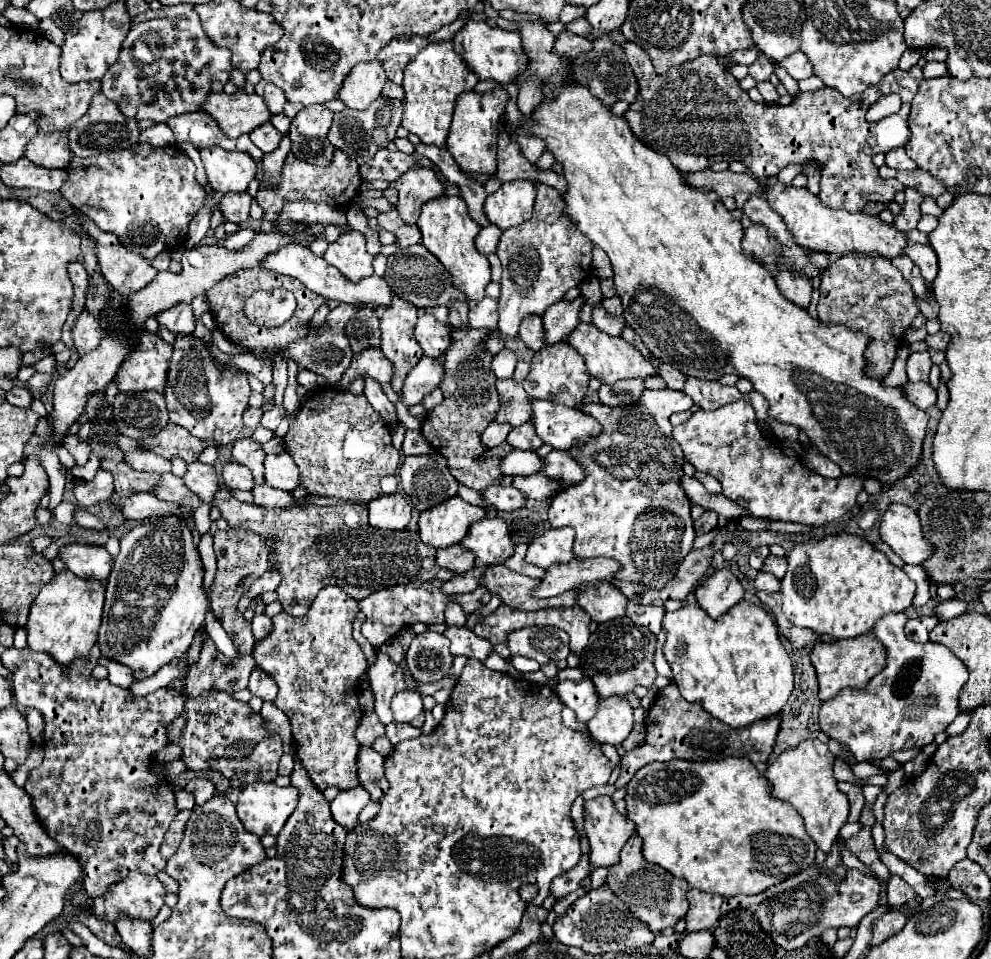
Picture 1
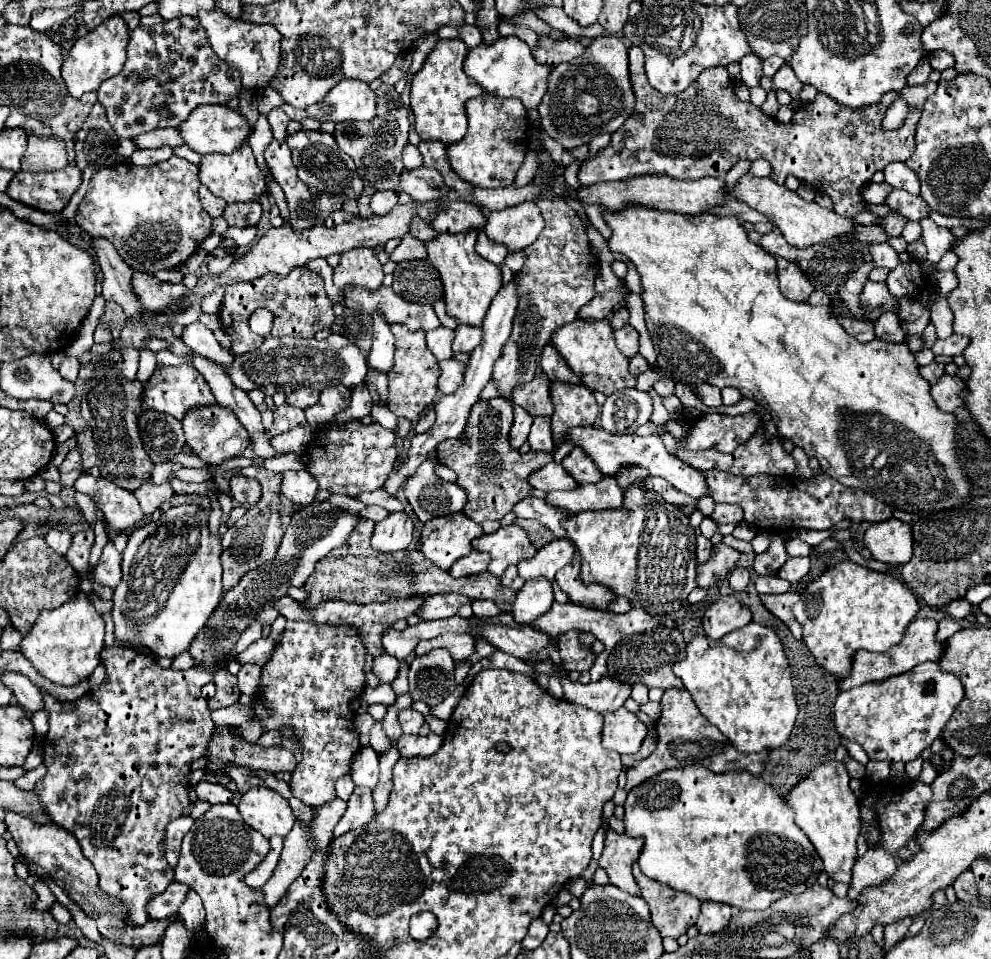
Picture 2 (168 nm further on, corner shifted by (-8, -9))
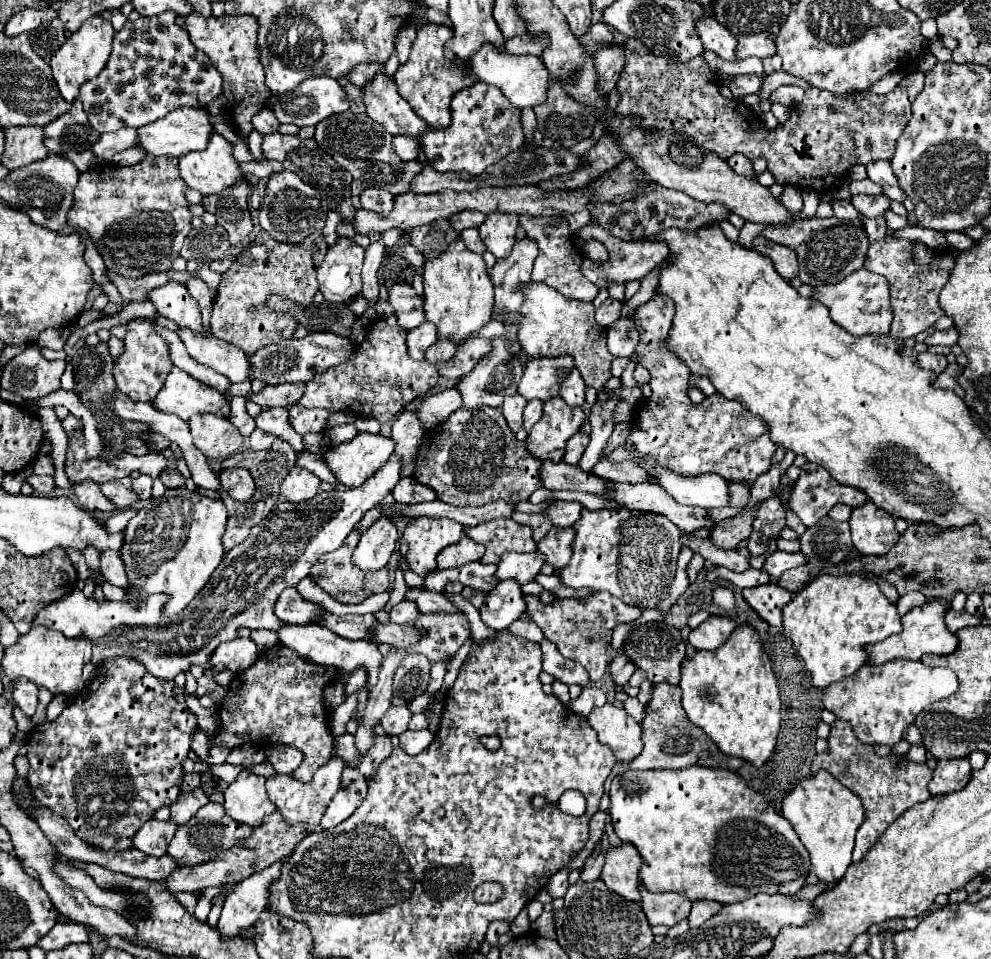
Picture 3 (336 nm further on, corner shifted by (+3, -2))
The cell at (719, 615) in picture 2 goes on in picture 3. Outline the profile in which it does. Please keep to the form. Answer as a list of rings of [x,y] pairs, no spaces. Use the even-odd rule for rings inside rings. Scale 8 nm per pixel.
[[[713,614],[705,622],[701,622],[695,630],[691,630],[689,644],[697,650],[715,650],[729,638],[729,634],[735,630],[735,626],[737,626],[735,620]]]

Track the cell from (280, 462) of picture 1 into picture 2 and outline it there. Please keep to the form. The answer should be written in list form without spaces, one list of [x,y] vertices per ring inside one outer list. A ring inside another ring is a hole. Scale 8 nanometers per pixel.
[[[306,469],[300,471],[284,471],[282,495],[298,505],[310,505],[318,493],[316,479]]]

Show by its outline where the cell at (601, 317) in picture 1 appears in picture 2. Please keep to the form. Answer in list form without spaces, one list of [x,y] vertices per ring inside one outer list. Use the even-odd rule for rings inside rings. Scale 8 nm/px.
[[[624,325],[622,329],[616,329],[614,337],[620,353],[624,353],[628,359],[638,353],[638,331],[632,325]]]

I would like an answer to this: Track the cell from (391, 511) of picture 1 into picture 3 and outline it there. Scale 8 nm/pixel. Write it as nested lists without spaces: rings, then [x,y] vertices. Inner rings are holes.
[[[389,518],[375,520],[363,534],[353,552],[353,562],[361,570],[379,570],[383,568],[397,544],[397,526]]]

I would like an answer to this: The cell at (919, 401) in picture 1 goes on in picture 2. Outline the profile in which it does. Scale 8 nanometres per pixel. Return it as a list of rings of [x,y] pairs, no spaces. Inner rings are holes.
[[[944,375],[936,385],[932,385],[932,397],[938,403],[938,407],[946,413],[956,411],[958,407],[964,407],[964,393],[968,391],[966,383],[960,377]]]

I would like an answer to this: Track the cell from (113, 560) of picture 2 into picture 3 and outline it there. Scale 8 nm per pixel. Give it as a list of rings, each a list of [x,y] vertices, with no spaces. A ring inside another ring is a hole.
[[[103,550],[101,552],[101,572],[103,572],[105,580],[111,582],[113,586],[127,588],[125,566],[123,566],[121,556],[117,552],[113,552],[113,550]]]

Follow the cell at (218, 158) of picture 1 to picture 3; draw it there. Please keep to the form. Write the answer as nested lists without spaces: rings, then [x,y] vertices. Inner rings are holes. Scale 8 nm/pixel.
[[[217,132],[203,152],[189,152],[179,158],[179,172],[189,188],[199,190],[205,196],[219,194],[245,178],[233,156],[233,144]]]

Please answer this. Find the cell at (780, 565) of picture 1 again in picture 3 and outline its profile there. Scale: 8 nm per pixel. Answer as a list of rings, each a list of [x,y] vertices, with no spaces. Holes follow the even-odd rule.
[[[775,550],[763,564],[763,570],[771,576],[771,578],[779,578],[785,570],[789,568],[797,568],[803,566],[807,562],[807,558],[801,552],[783,552],[783,550]]]

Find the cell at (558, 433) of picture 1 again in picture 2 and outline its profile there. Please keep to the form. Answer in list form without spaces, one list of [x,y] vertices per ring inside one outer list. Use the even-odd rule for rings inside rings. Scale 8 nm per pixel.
[[[576,427],[570,431],[566,441],[572,441],[578,447],[582,447],[592,457],[592,461],[598,465],[598,469],[608,477],[614,477],[616,473],[620,473],[622,467],[640,467],[640,469],[646,469],[648,475],[652,475],[652,477],[664,477],[672,487],[690,495],[692,499],[710,495],[706,477],[702,473],[698,473],[696,469],[692,469],[690,465],[678,461],[672,453],[668,453],[658,435],[648,435],[648,437],[612,435],[612,433],[606,433],[604,429],[596,429],[596,427]]]

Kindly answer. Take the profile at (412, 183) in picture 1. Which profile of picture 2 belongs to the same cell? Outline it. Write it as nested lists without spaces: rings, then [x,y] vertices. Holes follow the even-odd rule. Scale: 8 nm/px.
[[[452,201],[446,203],[442,215],[438,215],[438,219],[430,223],[430,227],[434,227],[440,233],[468,233],[484,229],[484,221],[486,215],[476,205],[464,201]]]

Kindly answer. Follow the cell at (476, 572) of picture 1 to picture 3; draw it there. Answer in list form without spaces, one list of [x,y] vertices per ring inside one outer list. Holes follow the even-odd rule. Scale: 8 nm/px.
[[[403,600],[389,612],[389,620],[395,624],[407,624],[407,622],[413,622],[417,618],[417,614],[419,614],[417,604]]]

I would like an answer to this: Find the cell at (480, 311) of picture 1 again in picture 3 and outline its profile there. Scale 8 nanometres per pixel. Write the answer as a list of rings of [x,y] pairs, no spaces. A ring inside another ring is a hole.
[[[441,338],[441,340],[437,340],[437,342],[427,350],[425,358],[427,358],[431,364],[435,364],[435,362],[439,362],[439,360],[449,360],[449,358],[455,354],[455,350],[457,350],[457,344],[455,344],[453,340]]]

